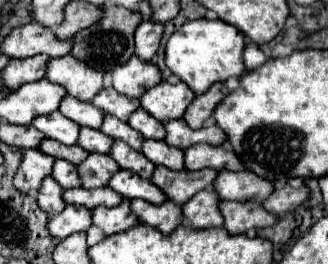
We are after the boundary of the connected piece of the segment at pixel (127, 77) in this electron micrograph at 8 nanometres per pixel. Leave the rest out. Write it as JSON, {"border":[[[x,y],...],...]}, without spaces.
{"border":[[[136,55],[112,71],[112,87],[126,97],[142,97],[144,91],[158,85],[160,81],[160,69],[150,61],[138,59]]]}

